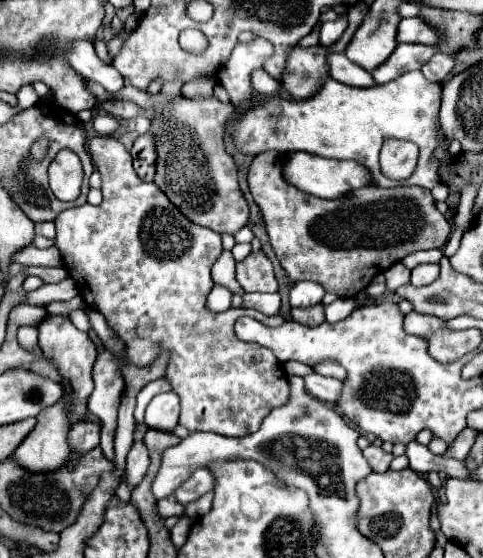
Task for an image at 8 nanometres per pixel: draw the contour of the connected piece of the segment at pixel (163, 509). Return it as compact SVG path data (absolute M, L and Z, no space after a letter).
M173 495L161 499L161 501L157 503L157 509L159 509L159 517L163 517L163 519L165 519L165 517L173 517L173 515L181 515L181 513L185 511L185 507L179 505Z

